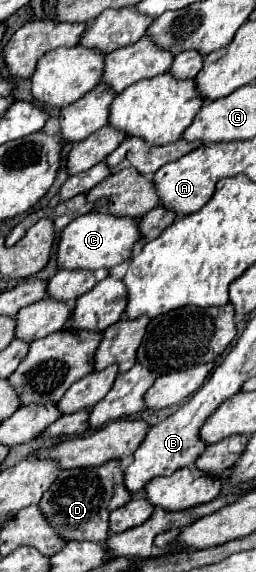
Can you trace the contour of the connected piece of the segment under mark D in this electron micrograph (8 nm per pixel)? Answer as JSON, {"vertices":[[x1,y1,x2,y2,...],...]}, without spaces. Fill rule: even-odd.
{"vertices":[[106,462,102,466,90,468,72,468,64,470,56,484,40,500,40,508,56,532,64,540,92,540,104,542,110,532,108,516,112,510,128,504,134,498,132,492,124,488,124,470,120,462]]}

